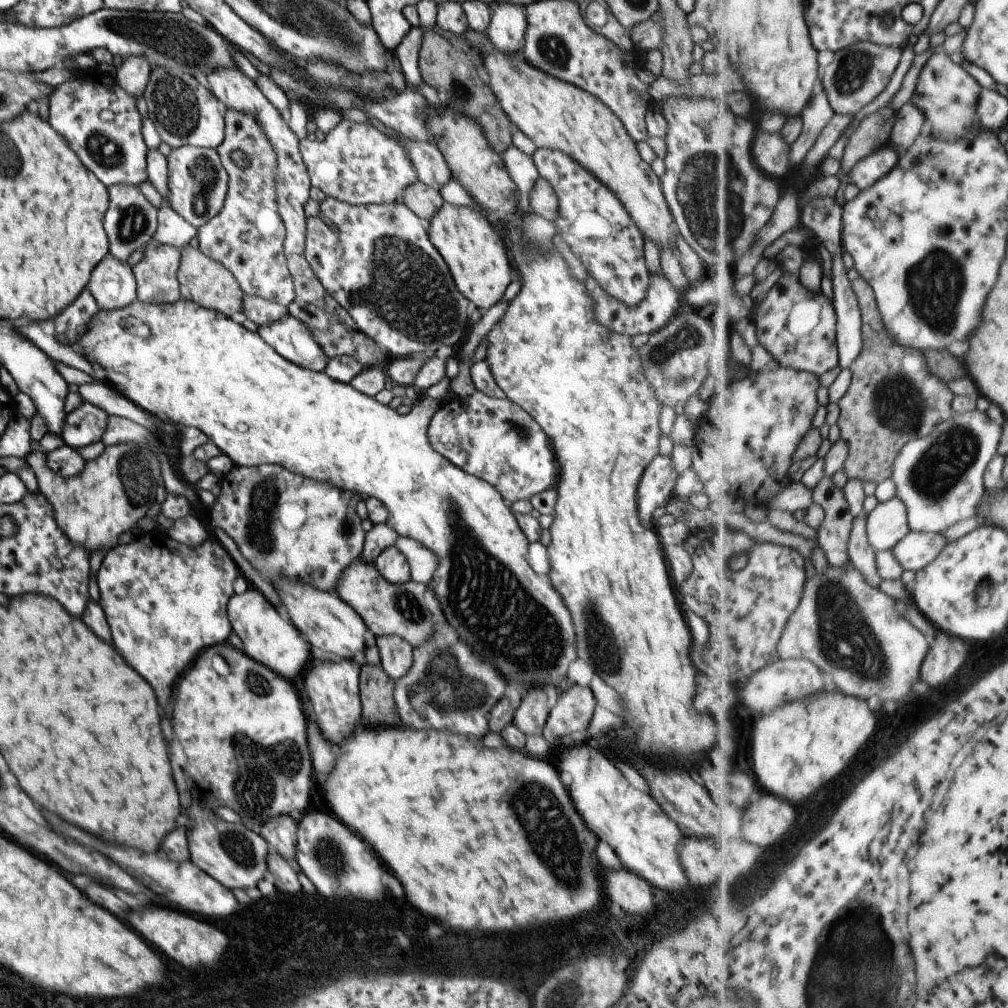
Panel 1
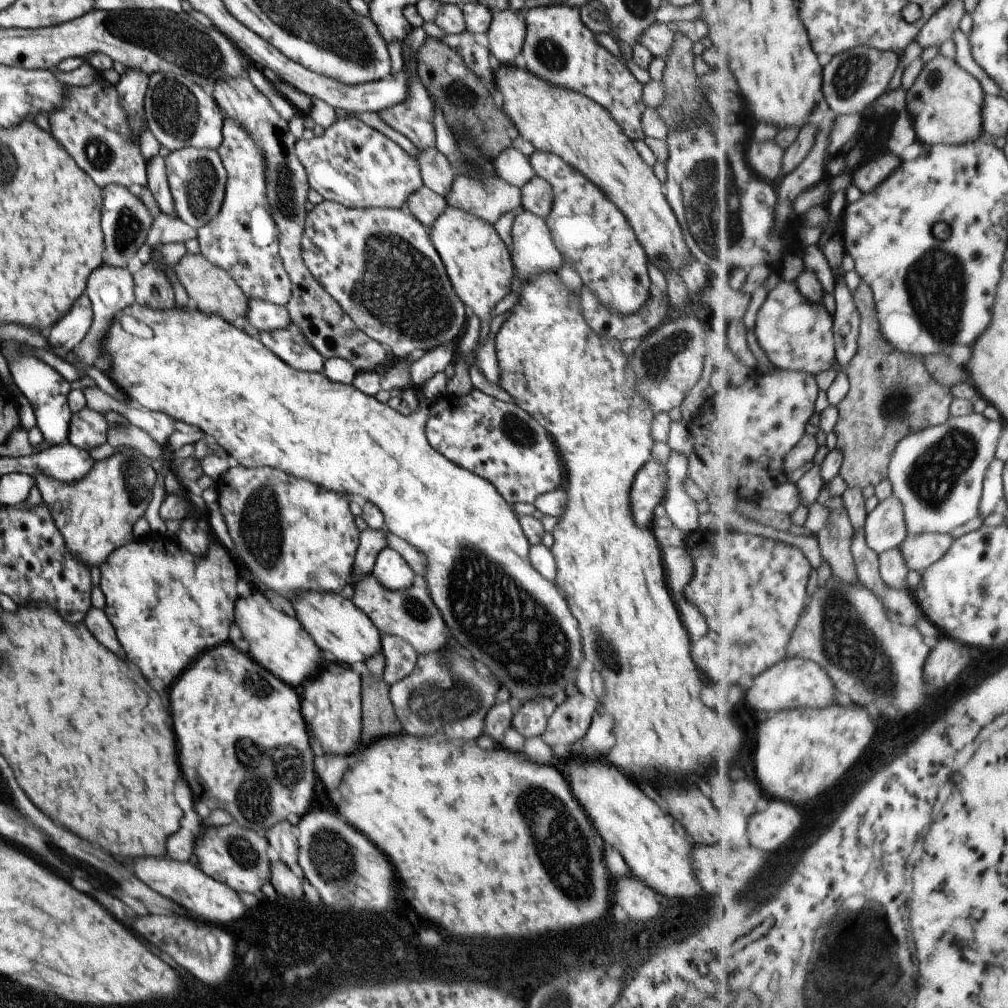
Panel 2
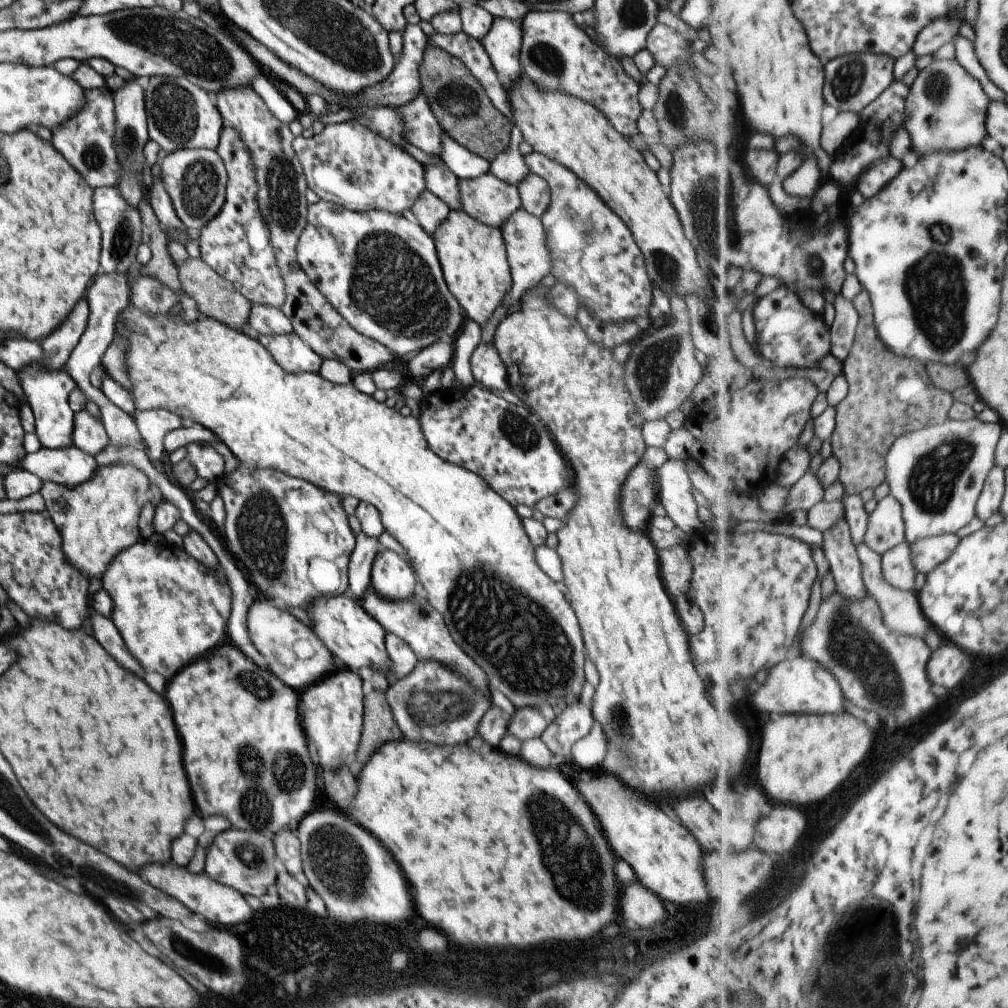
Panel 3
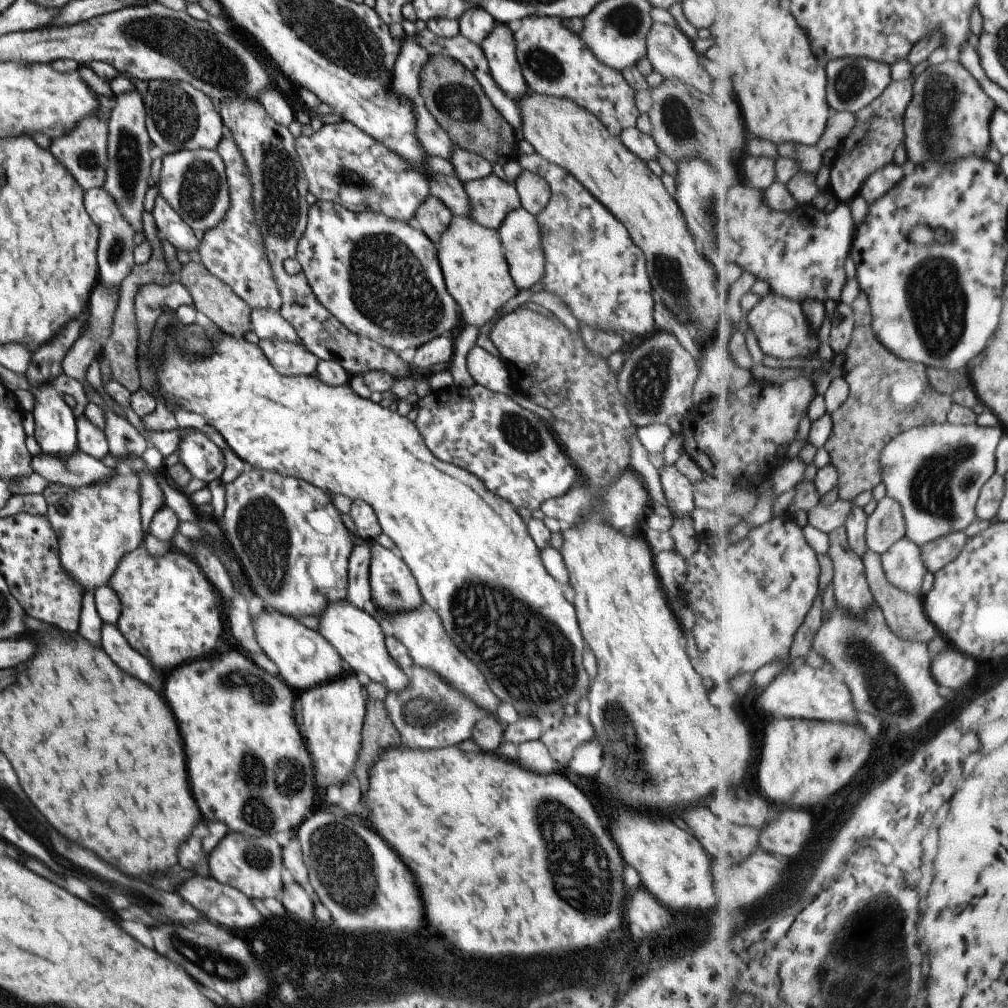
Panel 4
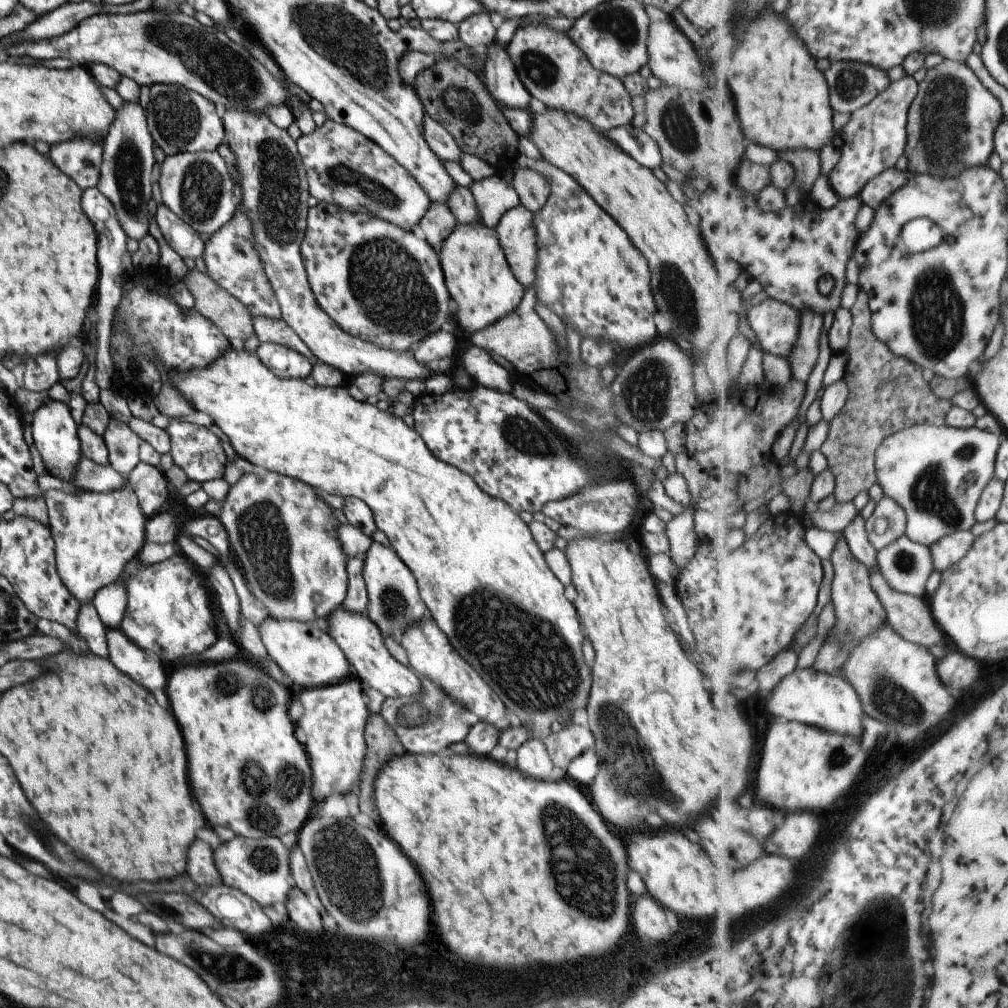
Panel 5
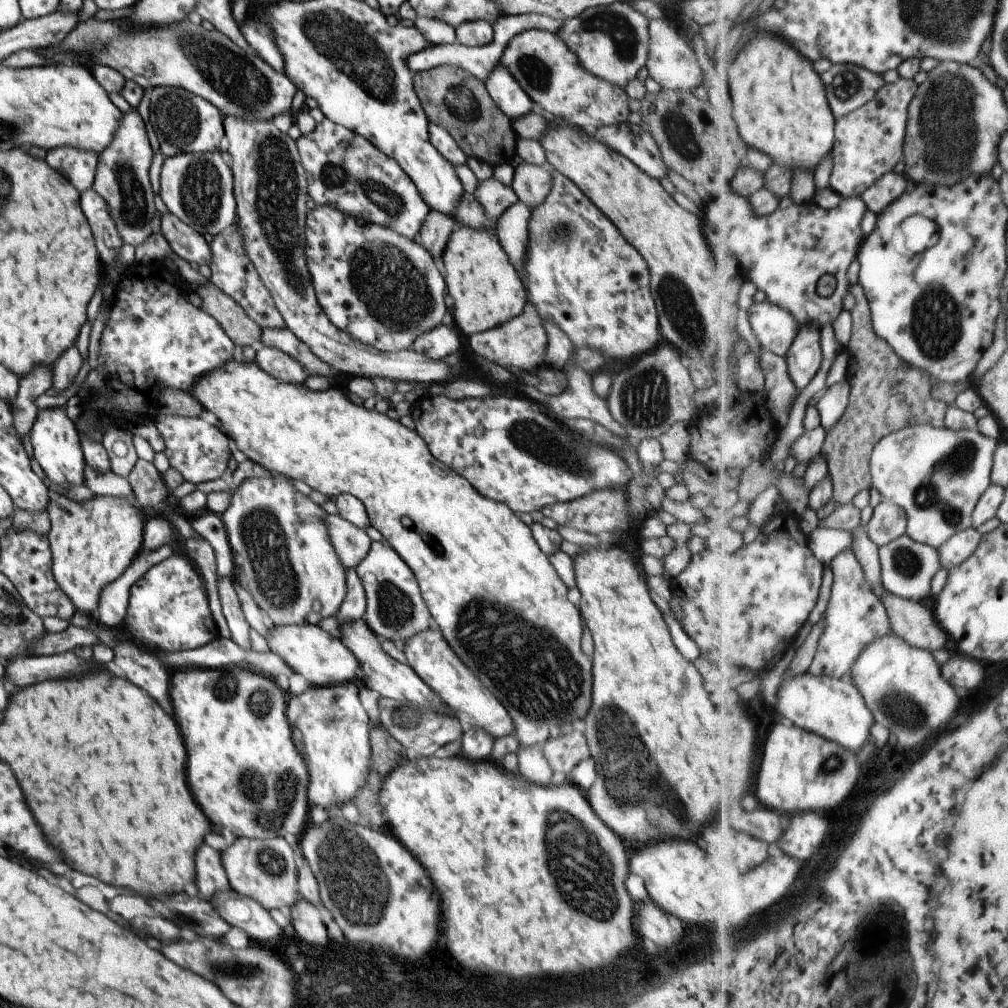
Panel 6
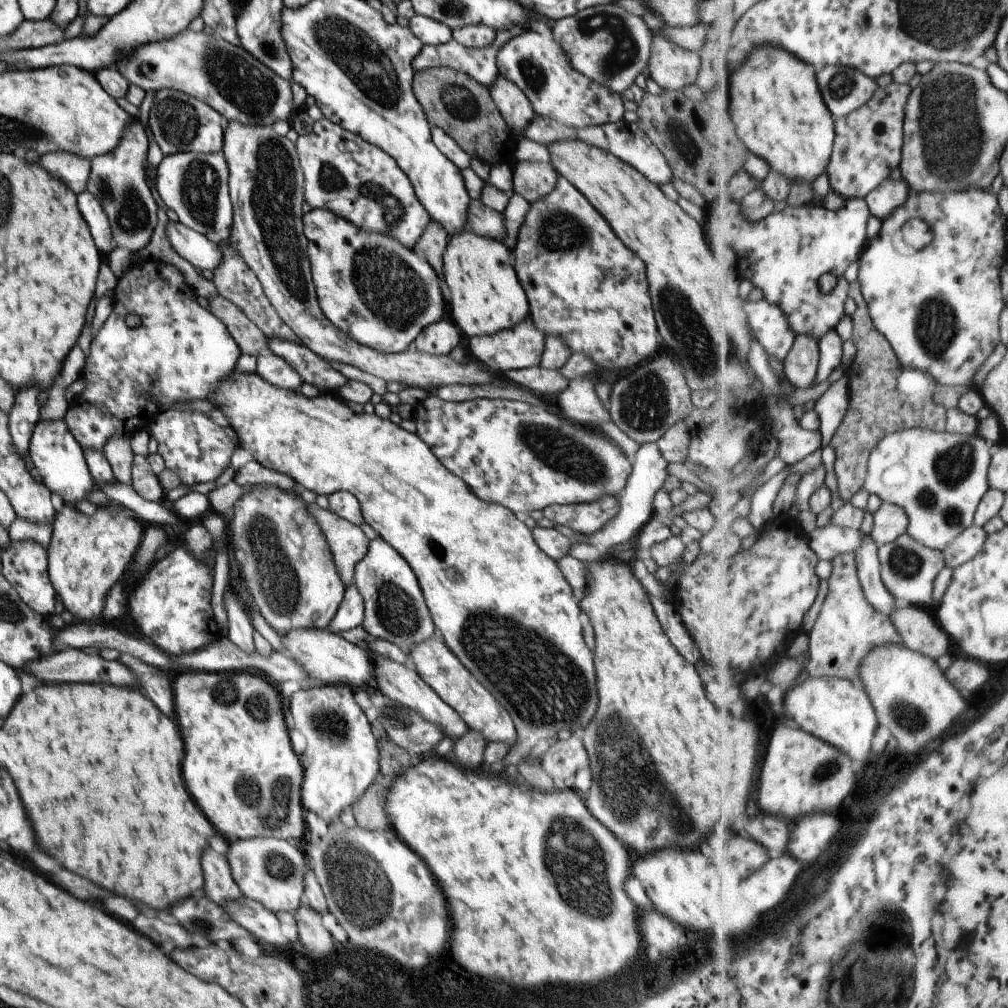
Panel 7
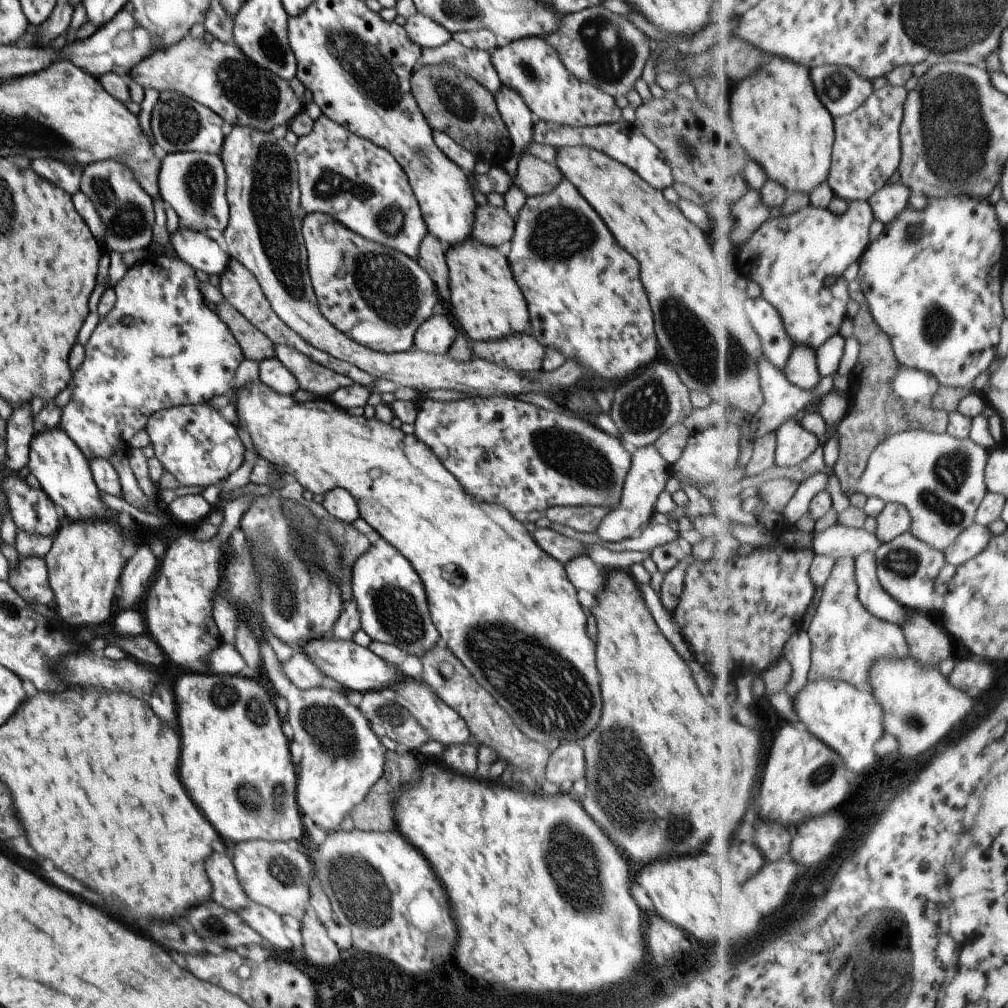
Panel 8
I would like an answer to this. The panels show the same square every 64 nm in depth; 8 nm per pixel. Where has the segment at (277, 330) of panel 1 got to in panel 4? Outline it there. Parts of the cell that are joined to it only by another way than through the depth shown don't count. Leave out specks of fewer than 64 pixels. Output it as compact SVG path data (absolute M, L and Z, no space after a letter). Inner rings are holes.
M258 339L258 346L269 364L283 376L315 374L318 359L301 342Z

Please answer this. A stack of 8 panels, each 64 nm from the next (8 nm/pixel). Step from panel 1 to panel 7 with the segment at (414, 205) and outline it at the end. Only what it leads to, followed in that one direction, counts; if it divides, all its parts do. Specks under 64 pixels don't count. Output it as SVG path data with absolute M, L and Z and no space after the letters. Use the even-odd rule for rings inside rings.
M429 220L415 247L420 258L430 265L433 273L437 276L440 294L446 302L450 299L450 291L443 281L442 257L448 240L449 237L446 236L446 233L436 223Z

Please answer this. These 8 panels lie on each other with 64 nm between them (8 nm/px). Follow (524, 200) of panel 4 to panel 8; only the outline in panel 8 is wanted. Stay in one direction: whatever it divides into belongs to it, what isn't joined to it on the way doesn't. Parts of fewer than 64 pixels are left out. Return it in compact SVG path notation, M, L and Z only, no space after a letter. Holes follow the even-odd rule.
M523 155L517 162L517 172L512 184L526 197L549 193L562 180L556 164L550 164L530 155Z

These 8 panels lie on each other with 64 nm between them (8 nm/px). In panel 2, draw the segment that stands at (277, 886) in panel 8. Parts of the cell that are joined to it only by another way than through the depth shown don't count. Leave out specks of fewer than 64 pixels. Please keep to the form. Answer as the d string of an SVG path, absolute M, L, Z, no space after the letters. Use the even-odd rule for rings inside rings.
M235 821L218 826L203 826L199 822L198 836L192 840L192 860L198 869L213 880L235 892L255 894L261 885L269 882L270 863L267 859L267 840L253 830L244 829Z

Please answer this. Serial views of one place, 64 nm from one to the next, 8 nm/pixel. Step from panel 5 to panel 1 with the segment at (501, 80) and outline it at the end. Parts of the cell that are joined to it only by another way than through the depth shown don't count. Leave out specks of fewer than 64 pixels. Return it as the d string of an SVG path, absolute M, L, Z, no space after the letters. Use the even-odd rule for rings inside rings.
M495 2L490 5L490 21L484 34L495 50L513 54L522 46L526 27L525 7L509 2Z

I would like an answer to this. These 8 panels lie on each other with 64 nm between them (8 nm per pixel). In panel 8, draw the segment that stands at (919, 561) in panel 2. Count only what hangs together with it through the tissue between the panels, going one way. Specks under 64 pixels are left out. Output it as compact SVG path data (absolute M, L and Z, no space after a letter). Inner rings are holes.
M976 522L973 523L967 530L964 530L957 538L956 542L945 550L946 562L958 567L981 554L994 534L991 528L981 526Z

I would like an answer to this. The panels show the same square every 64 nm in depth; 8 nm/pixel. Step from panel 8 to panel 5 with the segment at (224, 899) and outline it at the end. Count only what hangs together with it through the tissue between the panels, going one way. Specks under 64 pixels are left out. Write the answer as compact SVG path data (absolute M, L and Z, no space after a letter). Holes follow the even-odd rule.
M201 839L193 842L193 846L187 848L187 864L185 864L187 876L195 886L213 886L220 884L219 872L213 864L213 851Z

